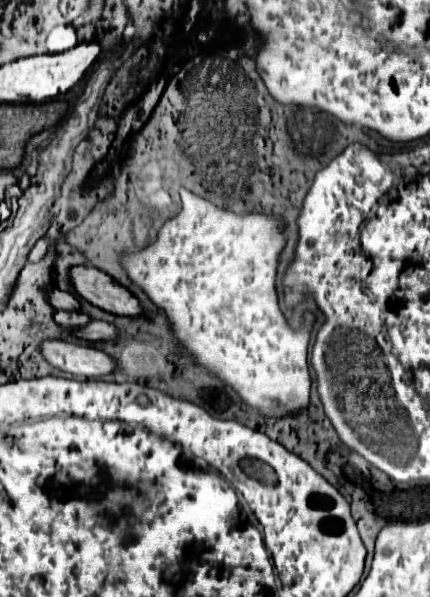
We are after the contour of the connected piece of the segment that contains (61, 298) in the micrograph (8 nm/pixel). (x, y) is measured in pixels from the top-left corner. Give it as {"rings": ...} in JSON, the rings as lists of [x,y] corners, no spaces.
{"rings":[[[49,287],[47,289],[47,301],[53,305],[53,309],[63,309],[63,311],[77,311],[79,309],[79,301],[75,295],[61,291],[59,287]]]}

